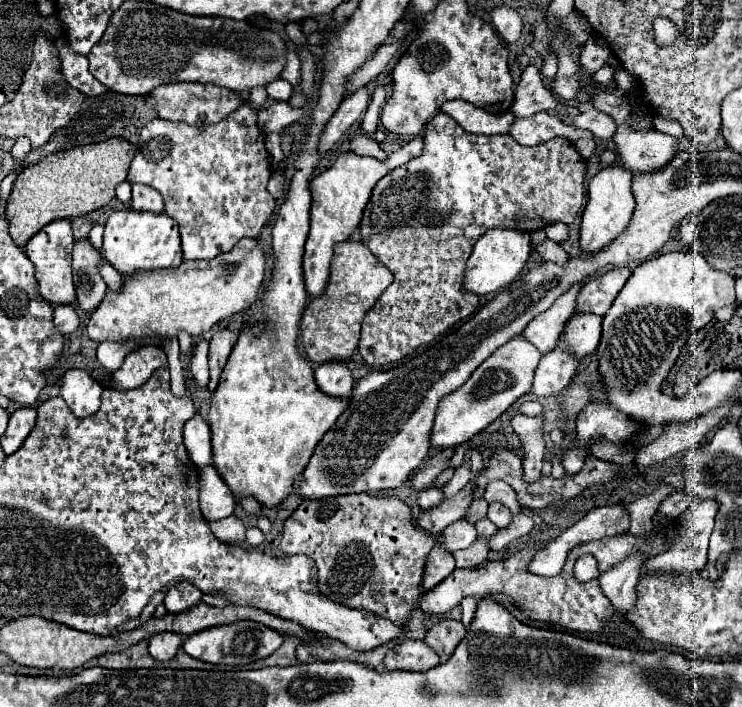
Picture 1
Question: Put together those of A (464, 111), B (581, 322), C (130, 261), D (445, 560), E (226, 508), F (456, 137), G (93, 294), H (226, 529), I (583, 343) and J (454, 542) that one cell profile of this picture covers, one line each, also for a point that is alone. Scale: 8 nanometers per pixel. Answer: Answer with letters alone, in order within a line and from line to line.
A
B I
C
D
E
F
G
H
J

